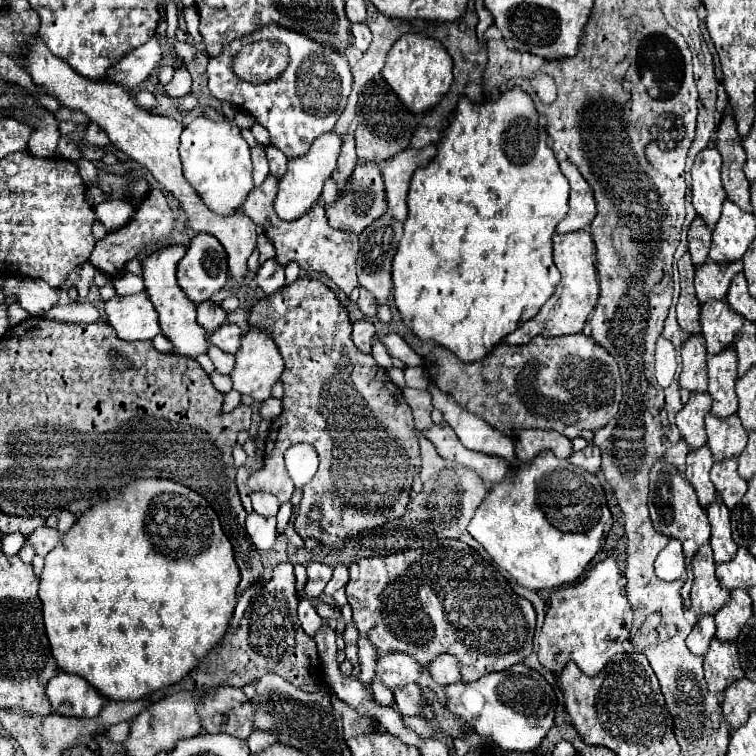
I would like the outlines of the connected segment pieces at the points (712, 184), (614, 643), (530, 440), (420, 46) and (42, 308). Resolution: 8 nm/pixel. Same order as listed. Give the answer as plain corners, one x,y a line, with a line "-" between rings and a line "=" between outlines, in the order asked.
707,147
697,155
691,169
691,195
697,215
707,227
715,227
721,217
721,205
727,199
721,185
721,155
=
607,557
597,563
583,581
551,593
549,611
539,635
539,661
553,673
561,673
567,661
575,661
583,673
593,677
615,653
623,651
631,621
633,611
623,591
623,575
617,561
=
527,429
527,431
521,431
515,441
515,453
517,453
517,459
521,461
535,459
543,449
551,449
559,459
565,459
573,453
571,441
557,431
=
409,33
397,39
397,43
391,47
381,73
407,111
425,113
429,109
435,109
437,103
447,95
453,83
453,61
449,59
449,55
445,55
445,47
441,47
441,43
433,43
433,39
429,37
=
7,277
7,279
3,279
3,283
5,283
3,293
17,295
19,303
31,315
43,315
45,311
53,309
57,305
57,301
59,301
59,291
55,287
49,287
41,279

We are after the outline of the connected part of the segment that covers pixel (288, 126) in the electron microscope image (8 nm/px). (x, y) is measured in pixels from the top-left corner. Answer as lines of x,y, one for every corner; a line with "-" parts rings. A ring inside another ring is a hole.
267,25
253,31
251,35
231,41
229,47
225,47
219,57
213,57
209,61
207,75
209,75
211,95
217,97
219,101
229,101
233,107
239,107
241,111
253,115
255,121
269,131
271,143
277,149
281,149
287,155
287,159
293,159
293,155
303,155
309,149
309,143
313,143
313,139
333,129
333,125
337,123
339,115
345,109
347,97
351,93
351,81
353,81
345,53
339,53
333,47
325,47
281,25
-
257,39
277,39
289,47
291,63
285,75
281,75
281,79
273,83
253,85
233,75
231,69
233,55
237,55
237,51
245,43

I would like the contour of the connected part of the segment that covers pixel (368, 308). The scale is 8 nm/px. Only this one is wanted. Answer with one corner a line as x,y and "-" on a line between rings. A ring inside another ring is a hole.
359,287
359,291
361,291
361,295
359,295
359,301
357,301
357,307
365,313
365,317
375,317
375,311
377,311
375,297
365,287

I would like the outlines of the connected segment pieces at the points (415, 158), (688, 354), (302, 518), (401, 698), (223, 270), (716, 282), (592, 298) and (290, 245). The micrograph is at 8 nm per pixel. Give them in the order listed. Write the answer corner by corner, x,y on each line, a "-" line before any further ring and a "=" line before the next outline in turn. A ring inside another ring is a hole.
427,145
421,149
405,149
383,163
381,169
387,187
387,203
389,203
389,211
395,215
397,221
407,219
407,191
413,173
419,167
429,165
435,155
437,155
437,147
=
691,335
681,349
683,371
679,377
679,385
689,393
707,391
707,351
701,335
=
297,279
281,291
259,299
257,305
251,307
249,325
271,333
285,361
285,369
281,375
285,387
285,395
281,399
283,413
271,423
265,443
265,467
259,473
251,475
251,491
269,491
277,495
279,501
289,501
295,485
287,475
283,453
293,443
307,441
317,447
319,469
315,477
301,487
301,513
293,523
301,539
315,537
321,545
343,547
349,537
377,529
387,521
399,519
409,505
409,491
413,489
413,479
421,471
419,443
411,407
403,405
401,389
387,377
387,371
379,367
371,355
361,353
353,345
349,315
341,307
335,293
329,291
317,279
-
315,503
323,507
323,519
317,525
307,527
307,515
=
415,683
409,687
401,687
401,691
395,691
395,707
401,715
421,715
421,709
425,705
423,689
=
207,233
191,239
185,257
177,267
177,281
193,303
211,299
227,281
227,255
221,243
=
705,263
695,269
695,295
699,303
707,303
711,299
725,299
731,279
743,271
741,263
729,263
729,267
721,267
721,263
=
575,231
575,233
555,233
553,235
553,259
557,269
561,271
561,283
557,285
551,299
539,309
539,313
523,323
517,331
507,335
505,343
521,345
529,343
537,335
545,337
559,337
579,333
589,319
597,299
599,299
599,283
597,283
597,269
595,269
595,243
589,231
=
269,175
263,181
263,185
255,187
251,191
249,199
245,201
243,211
245,211
247,217
253,219
255,225
263,227
265,235
271,239
271,243
273,243
273,247
277,251
277,263
287,267
287,263
295,261
305,271
327,273
327,277
345,295
351,295
351,291
355,287
359,287
357,271
355,271
355,259
357,259
357,253
359,253
357,235
329,227
327,217
325,217
325,209
321,205
311,207
305,217
299,217
295,221
281,221
281,219
277,219
277,215
273,211
273,205
271,205
273,203
273,195
277,195
277,177

